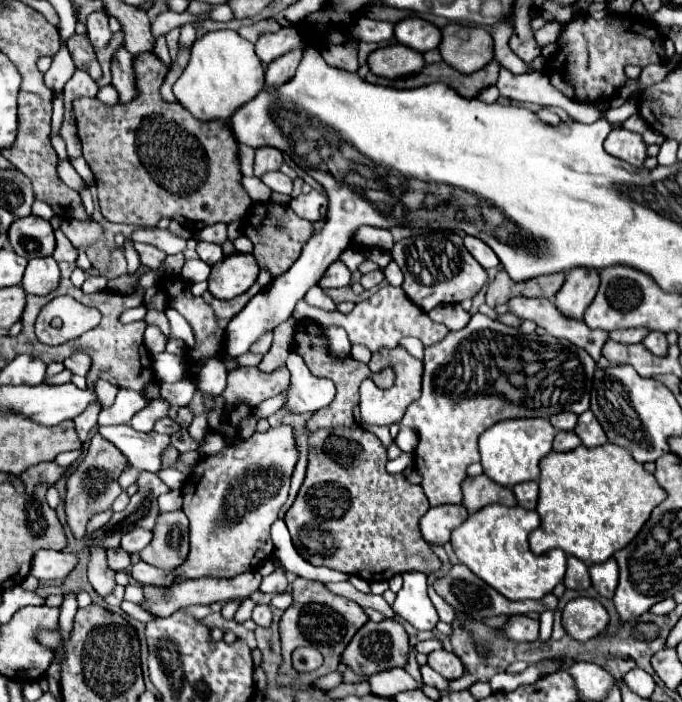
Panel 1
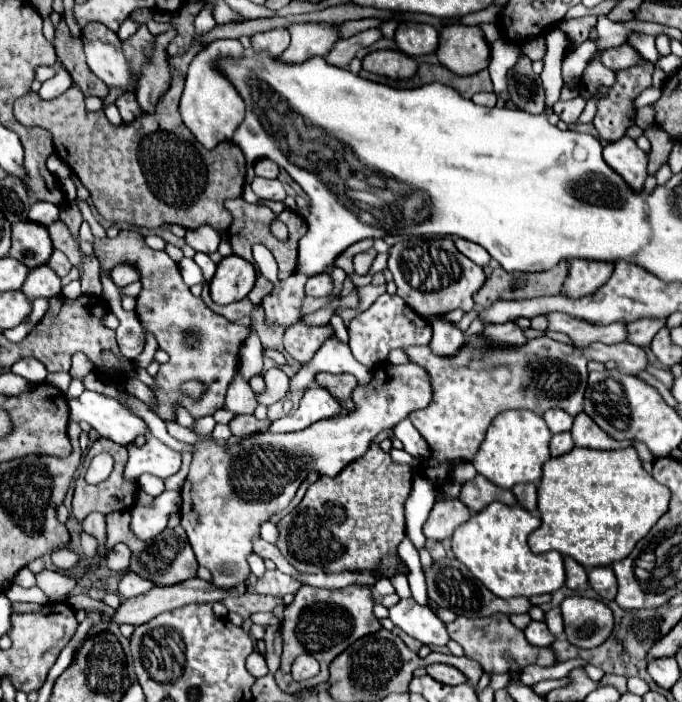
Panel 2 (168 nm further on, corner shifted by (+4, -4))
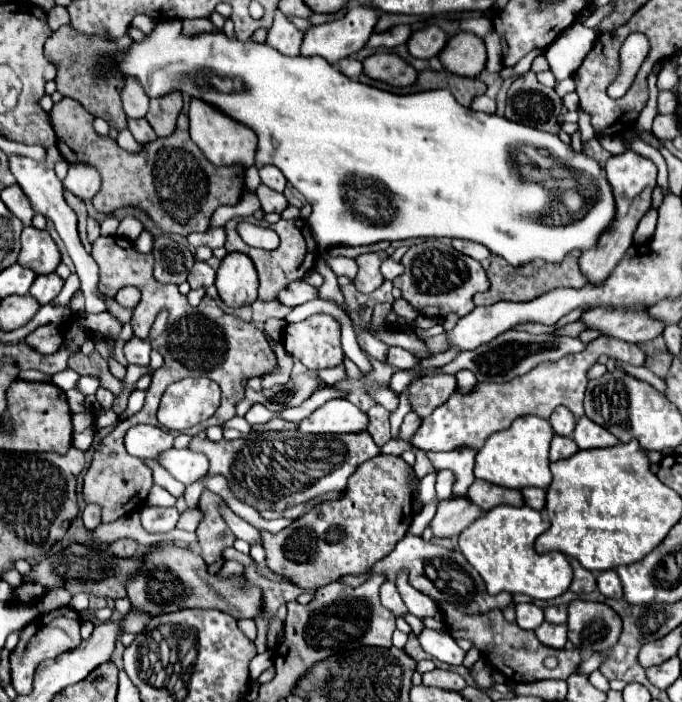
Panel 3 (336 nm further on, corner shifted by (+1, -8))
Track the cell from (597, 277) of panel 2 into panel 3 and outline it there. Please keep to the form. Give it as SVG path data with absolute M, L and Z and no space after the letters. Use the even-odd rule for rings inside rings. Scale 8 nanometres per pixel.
M625 151L621 155L609 157L609 161L605 163L605 175L617 199L617 219L613 221L613 227L609 227L609 231L601 237L601 243L597 243L593 251L583 251L579 257L581 273L587 277L591 285L603 283L613 273L613 267L617 267L617 263L623 259L625 251L633 243L633 233L639 225L639 219L651 207L651 191L657 181L657 167L653 161L637 155L635 151Z

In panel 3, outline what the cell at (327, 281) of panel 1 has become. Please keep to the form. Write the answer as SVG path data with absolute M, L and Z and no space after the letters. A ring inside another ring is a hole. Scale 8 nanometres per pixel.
M297 281L297 283L291 283L285 291L281 291L281 295L277 297L283 305L289 305L289 307L297 307L301 303L307 303L311 299L317 297L317 287L305 283L305 281Z

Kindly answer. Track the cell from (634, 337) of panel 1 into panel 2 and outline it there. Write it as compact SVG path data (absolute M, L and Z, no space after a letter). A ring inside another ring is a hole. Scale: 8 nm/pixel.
M638 319L638 323L630 323L630 325L628 325L628 341L634 343L634 345L640 345L640 347L650 345L652 337L654 337L664 325L666 325L666 319Z

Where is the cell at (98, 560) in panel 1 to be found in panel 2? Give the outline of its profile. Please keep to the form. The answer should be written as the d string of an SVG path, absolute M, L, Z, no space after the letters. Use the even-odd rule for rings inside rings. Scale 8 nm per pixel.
M90 513L84 521L82 521L82 529L90 535L94 535L100 543L98 553L104 553L104 541L106 541L106 517L102 513Z

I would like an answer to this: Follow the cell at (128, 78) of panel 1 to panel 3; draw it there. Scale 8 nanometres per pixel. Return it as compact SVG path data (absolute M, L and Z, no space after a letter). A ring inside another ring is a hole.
M141 117L141 119L127 119L127 127L129 127L131 135L135 137L135 141L141 143L141 145L145 145L145 143L149 143L149 141L153 141L157 137L153 127L149 125L149 121L145 117Z

